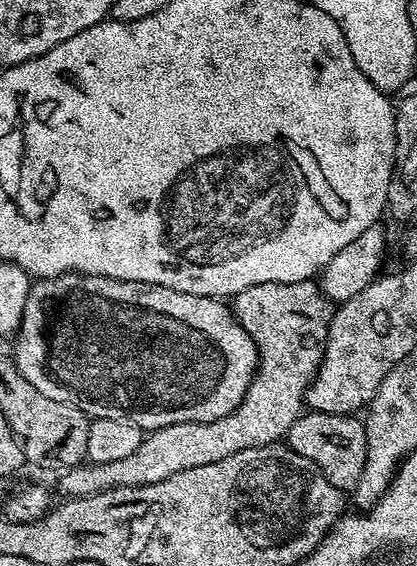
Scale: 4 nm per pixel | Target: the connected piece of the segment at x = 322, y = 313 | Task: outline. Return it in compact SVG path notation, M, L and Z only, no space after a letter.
M304 279L298 283L251 285L232 296L231 310L257 346L257 371L241 404L219 421L180 423L150 431L142 438L139 449L131 457L123 457L123 461L72 467L60 476L62 496L80 497L113 487L158 483L183 469L211 465L211 461L223 461L231 453L276 443L288 436L291 425L303 414L309 385L317 378L334 308L313 279Z

